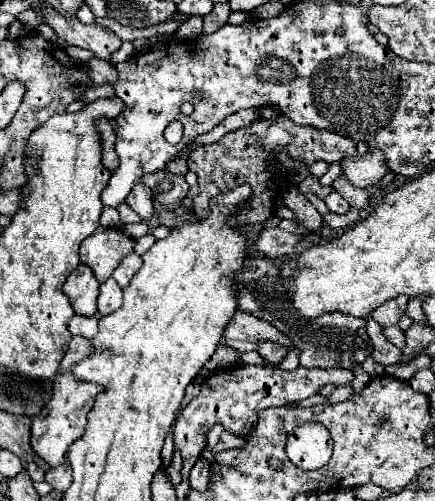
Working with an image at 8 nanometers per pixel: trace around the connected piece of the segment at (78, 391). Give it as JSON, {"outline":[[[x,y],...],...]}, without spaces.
{"outline":[[[71,369],[67,373],[59,373],[55,377],[51,401],[47,403],[47,407],[39,415],[33,417],[33,429],[31,429],[31,447],[33,447],[33,451],[41,459],[45,459],[51,467],[61,465],[69,445],[83,435],[85,425],[87,425],[87,413],[91,411],[95,395],[99,391],[103,391],[101,385],[81,381],[81,379],[77,381],[77,377],[73,375]]]}

